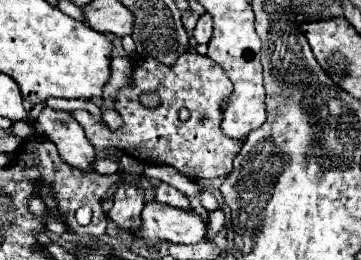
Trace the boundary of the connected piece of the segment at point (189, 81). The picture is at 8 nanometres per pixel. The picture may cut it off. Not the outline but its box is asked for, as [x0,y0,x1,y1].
[70,52,242,180]

